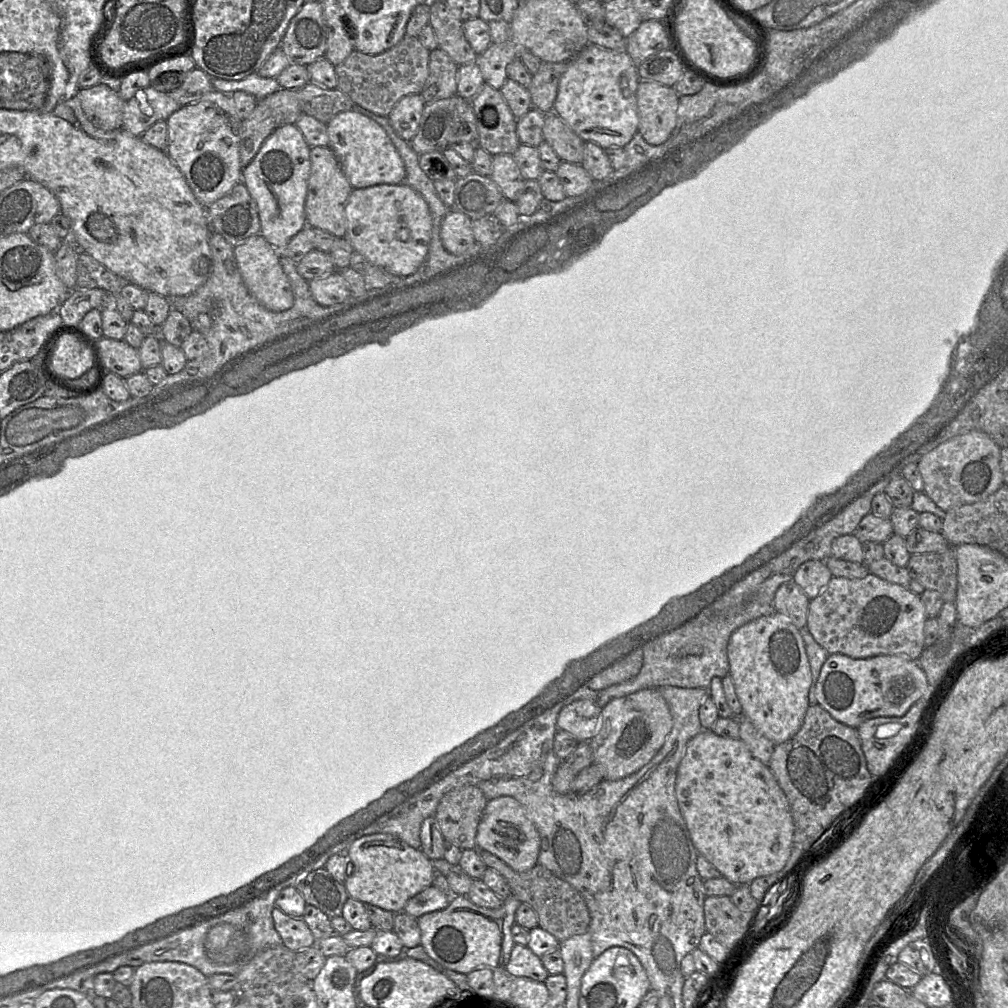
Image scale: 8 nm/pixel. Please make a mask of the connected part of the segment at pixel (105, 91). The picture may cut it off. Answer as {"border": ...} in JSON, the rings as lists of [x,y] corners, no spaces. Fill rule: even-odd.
{"border":[[[103,83],[79,89],[78,99],[88,119],[98,128],[122,128],[125,102],[118,92]]]}

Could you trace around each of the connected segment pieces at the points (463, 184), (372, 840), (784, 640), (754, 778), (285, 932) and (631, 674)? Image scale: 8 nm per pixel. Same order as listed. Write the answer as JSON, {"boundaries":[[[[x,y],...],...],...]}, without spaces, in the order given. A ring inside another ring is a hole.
{"boundaries":[[[[476,172],[455,179],[453,209],[471,220],[494,214],[505,197],[490,176]]],[[[370,834],[354,841],[348,849],[350,862],[343,883],[350,898],[392,913],[403,912],[406,903],[433,882],[434,867],[420,849],[414,849],[389,834]]],[[[774,613],[744,624],[730,636],[727,646],[729,675],[735,685],[743,716],[774,744],[791,739],[800,729],[810,706],[811,669],[800,631],[785,616]]],[[[710,729],[698,733],[687,744],[679,764],[675,792],[693,846],[727,880],[749,885],[758,877],[784,868],[793,847],[794,825],[789,803],[772,771],[753,757],[741,739],[724,738]]],[[[275,907],[272,910],[274,926],[283,944],[293,952],[313,947],[314,936],[302,918],[295,918]]],[[[641,648],[635,649],[601,672],[597,672],[587,681],[584,687],[588,689],[602,689],[607,686],[625,683],[634,679],[639,674],[642,664],[642,650]]]]}

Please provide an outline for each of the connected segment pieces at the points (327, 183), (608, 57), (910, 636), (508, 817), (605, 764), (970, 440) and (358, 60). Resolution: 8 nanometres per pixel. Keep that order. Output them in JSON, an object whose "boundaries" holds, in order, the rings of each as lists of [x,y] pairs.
{"boundaries":[[[[314,146],[310,148],[310,175],[305,203],[306,224],[319,228],[335,237],[345,237],[346,214],[345,205],[352,191],[340,163],[330,146]]],[[[589,43],[578,55],[568,61],[568,68],[559,81],[553,112],[585,142],[596,143],[603,149],[624,147],[638,131],[639,81],[637,66],[625,49],[611,50]]],[[[869,573],[862,579],[833,576],[821,594],[810,600],[806,628],[829,654],[856,659],[897,655],[917,661],[925,648],[927,618],[920,595]]],[[[510,796],[488,800],[477,828],[476,845],[505,862],[515,872],[529,871],[538,864],[540,836],[522,805]]],[[[646,688],[612,699],[601,709],[599,728],[588,742],[593,753],[593,765],[602,774],[603,780],[616,781],[626,778],[644,767],[656,755],[665,742],[673,726],[673,717],[669,706],[658,688]]],[[[978,430],[939,444],[916,462],[923,480],[923,492],[945,512],[986,499],[1004,485],[1000,450],[990,436]]],[[[405,36],[389,50],[377,54],[364,54],[358,50],[336,66],[337,88],[355,105],[379,116],[388,116],[394,105],[404,96],[420,94],[429,75],[430,51],[418,37]]]]}

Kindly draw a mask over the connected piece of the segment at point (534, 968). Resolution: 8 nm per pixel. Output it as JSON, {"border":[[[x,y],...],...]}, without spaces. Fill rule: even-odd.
{"border":[[[520,944],[513,946],[505,971],[511,977],[525,977],[537,982],[544,982],[549,975],[540,957]]]}

